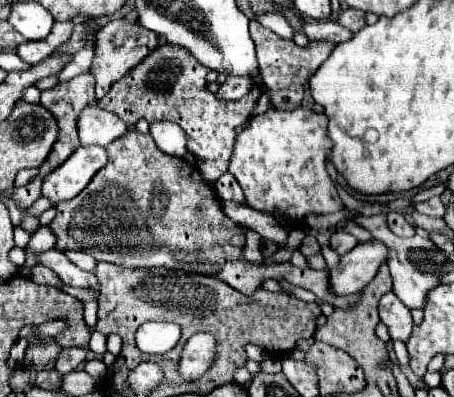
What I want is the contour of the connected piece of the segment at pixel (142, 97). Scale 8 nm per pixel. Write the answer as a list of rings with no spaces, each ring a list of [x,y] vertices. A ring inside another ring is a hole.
[[[171,42],[159,44],[139,66],[131,68],[119,82],[111,86],[111,90],[99,100],[99,108],[117,114],[127,124],[137,124],[139,120],[159,122],[159,120],[175,120],[187,134],[187,150],[197,156],[201,162],[197,164],[205,182],[215,182],[221,174],[227,172],[229,160],[233,154],[237,126],[245,124],[251,112],[257,106],[261,96],[259,88],[253,88],[247,96],[239,100],[219,100],[215,92],[207,88],[207,66],[203,66],[189,50],[183,46],[175,46]]]

